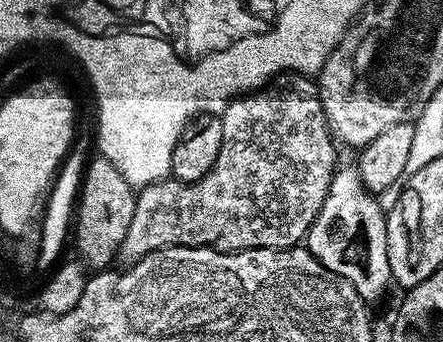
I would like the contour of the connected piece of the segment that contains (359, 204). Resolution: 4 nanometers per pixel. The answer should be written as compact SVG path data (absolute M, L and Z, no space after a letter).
M338 166L331 187L323 201L323 209L309 227L303 243L307 250L343 281L351 281L366 304L373 302L391 287L391 261L387 261L386 212L377 204L378 196L363 185L356 166Z

